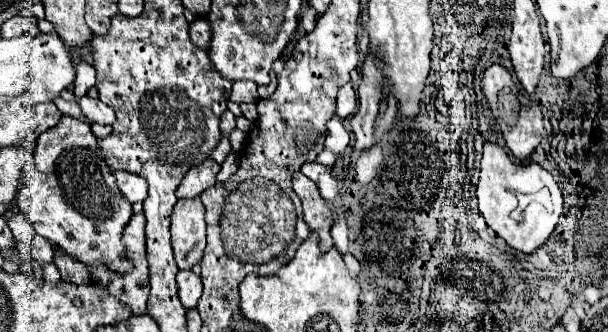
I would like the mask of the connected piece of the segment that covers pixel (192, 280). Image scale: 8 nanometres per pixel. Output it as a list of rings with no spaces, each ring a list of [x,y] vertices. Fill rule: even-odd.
[[[192,270],[178,272],[178,298],[186,310],[196,308],[200,296],[202,296],[202,282],[200,276],[196,276]]]

